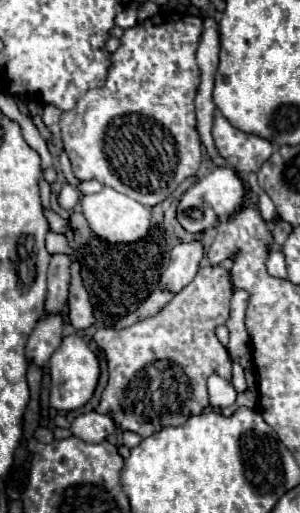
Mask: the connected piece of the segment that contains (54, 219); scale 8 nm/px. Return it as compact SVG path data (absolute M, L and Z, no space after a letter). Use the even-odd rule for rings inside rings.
M44 208L44 214L48 218L48 224L50 224L50 232L56 232L56 234L66 234L68 230L68 220L62 218L60 214L56 214L52 208Z

